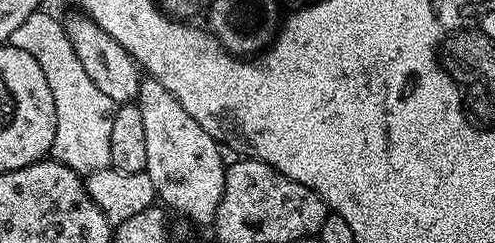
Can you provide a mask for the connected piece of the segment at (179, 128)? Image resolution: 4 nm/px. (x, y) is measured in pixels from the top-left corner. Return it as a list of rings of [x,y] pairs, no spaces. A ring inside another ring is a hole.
[[[145,76],[140,82],[140,90],[135,104],[142,111],[142,123],[146,134],[146,167],[154,183],[157,198],[173,214],[181,213],[196,225],[211,226],[216,220],[218,203],[222,203],[224,171],[226,160],[220,154],[221,146],[162,87],[153,77]],[[176,212],[176,213],[175,213]]]

